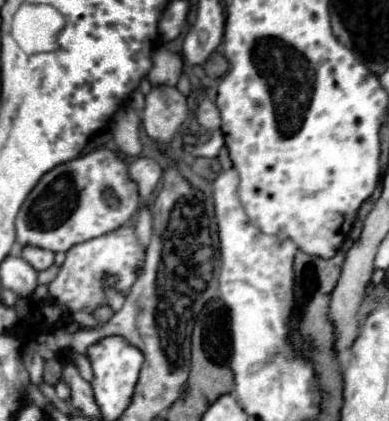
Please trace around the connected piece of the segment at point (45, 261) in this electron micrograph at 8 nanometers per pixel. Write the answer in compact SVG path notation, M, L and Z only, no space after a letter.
M25 245L21 249L21 257L37 271L43 271L47 269L51 263L53 263L53 257L55 253L53 251L45 251L45 249L39 249L39 247L31 247L31 245Z

